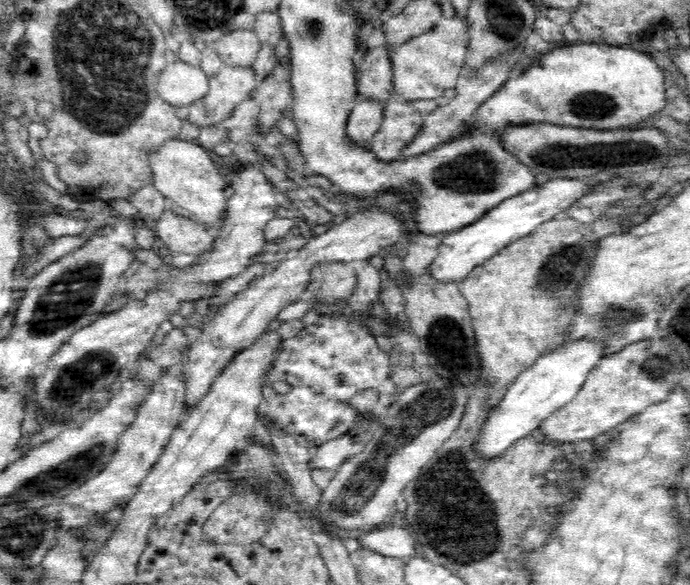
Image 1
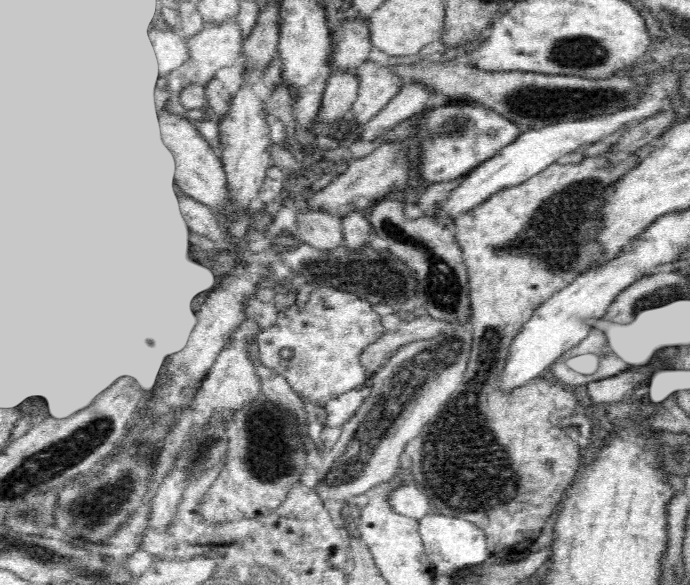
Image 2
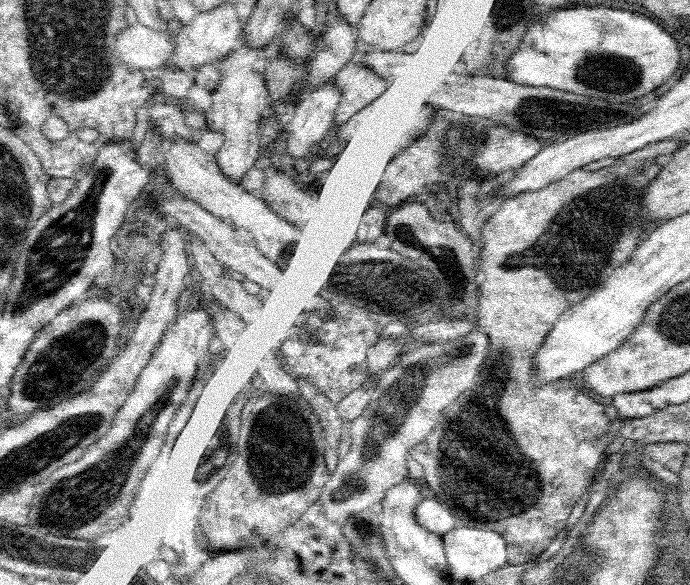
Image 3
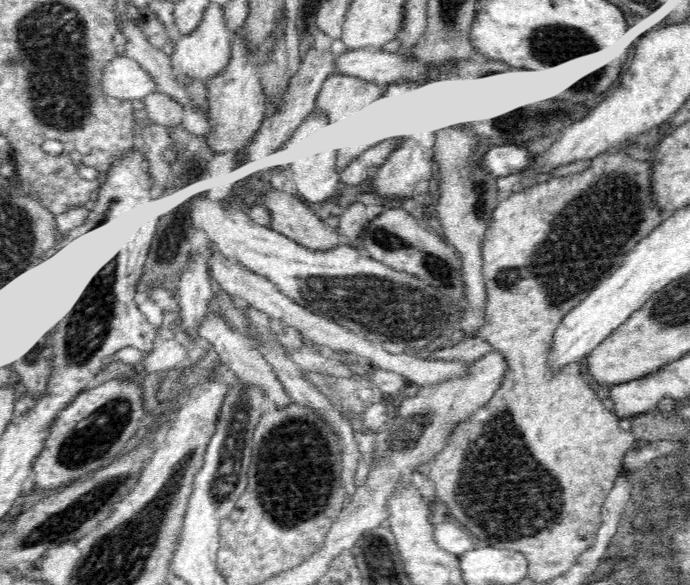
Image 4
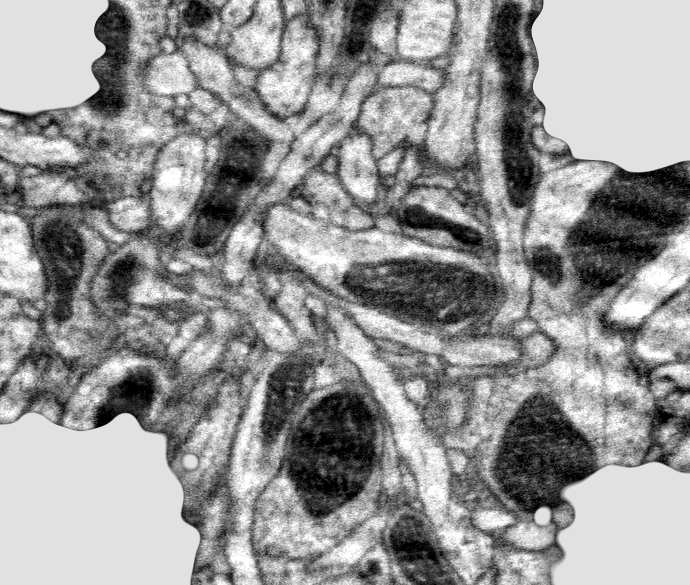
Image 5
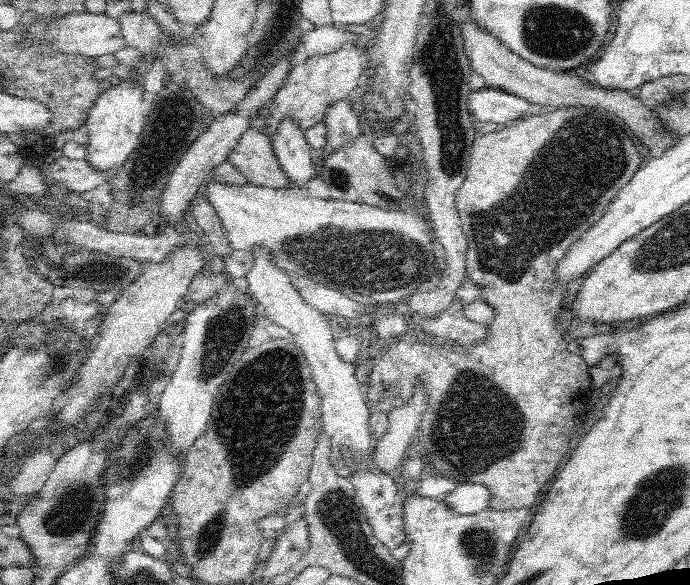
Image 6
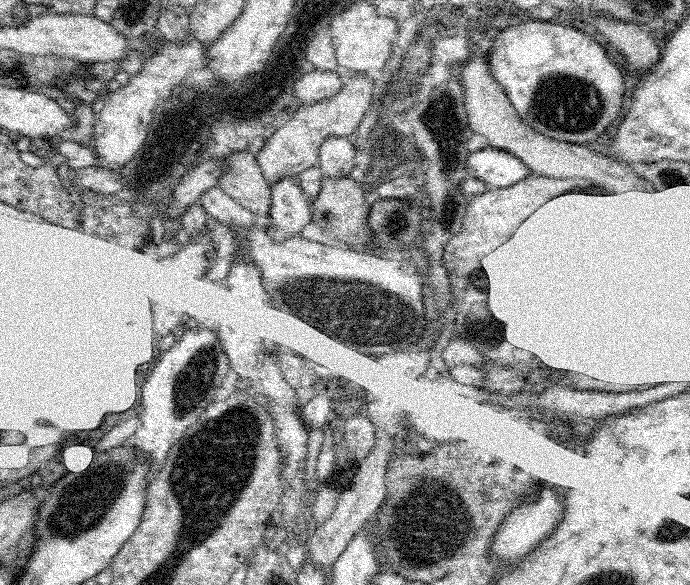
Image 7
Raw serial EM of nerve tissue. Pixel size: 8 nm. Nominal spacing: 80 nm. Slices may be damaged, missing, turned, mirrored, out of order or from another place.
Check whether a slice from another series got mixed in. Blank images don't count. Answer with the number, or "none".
none

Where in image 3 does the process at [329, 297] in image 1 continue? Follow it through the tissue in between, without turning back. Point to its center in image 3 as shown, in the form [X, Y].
[290, 203]

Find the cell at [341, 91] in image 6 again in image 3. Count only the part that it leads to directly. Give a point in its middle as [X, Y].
[360, 87]

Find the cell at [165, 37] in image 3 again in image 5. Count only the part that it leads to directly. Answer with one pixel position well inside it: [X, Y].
[168, 75]

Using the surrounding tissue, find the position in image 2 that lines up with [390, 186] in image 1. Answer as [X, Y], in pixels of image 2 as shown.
[378, 143]

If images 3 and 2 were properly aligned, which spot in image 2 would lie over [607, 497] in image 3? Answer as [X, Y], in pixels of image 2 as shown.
[594, 489]

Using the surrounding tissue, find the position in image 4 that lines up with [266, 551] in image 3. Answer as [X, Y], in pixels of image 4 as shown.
[286, 577]

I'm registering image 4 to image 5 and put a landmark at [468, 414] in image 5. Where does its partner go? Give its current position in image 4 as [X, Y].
[435, 438]

